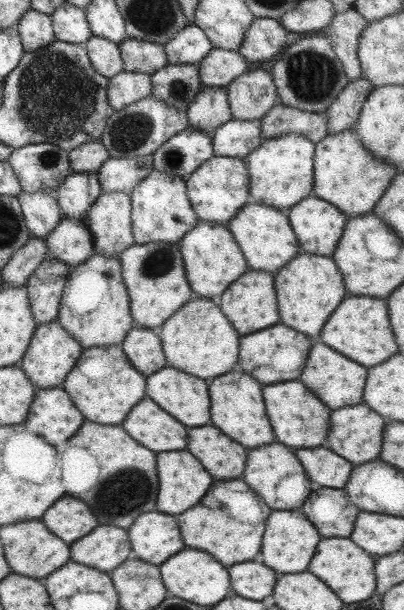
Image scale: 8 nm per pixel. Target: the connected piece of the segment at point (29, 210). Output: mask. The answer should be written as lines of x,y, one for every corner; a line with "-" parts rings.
20,191
16,199
20,204
24,223
35,238
45,239
62,219
56,199
51,194

